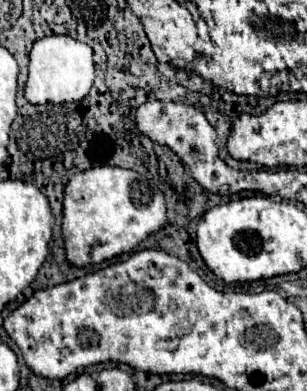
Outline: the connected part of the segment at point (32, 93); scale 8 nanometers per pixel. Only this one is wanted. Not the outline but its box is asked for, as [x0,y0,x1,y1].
[24,35,96,105]

